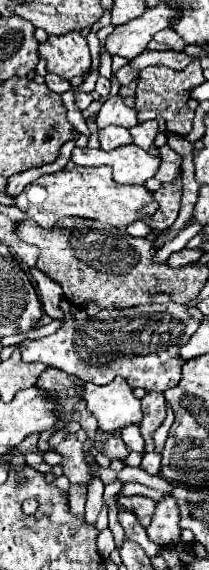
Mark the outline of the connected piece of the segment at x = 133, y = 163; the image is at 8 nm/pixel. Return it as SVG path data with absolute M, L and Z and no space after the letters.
M122 145L112 151L92 149L92 147L74 147L72 161L76 165L110 165L114 171L114 181L122 185L144 185L146 179L154 177L160 159L146 153L138 145Z

